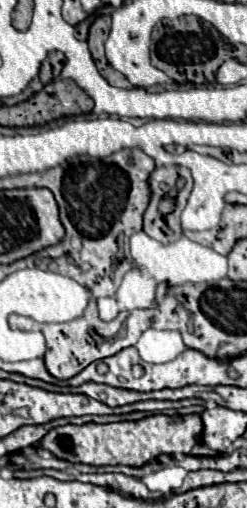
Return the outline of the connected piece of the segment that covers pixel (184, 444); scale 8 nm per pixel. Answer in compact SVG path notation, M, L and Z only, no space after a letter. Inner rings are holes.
M155 414L139 422L59 426L59 428L53 428L39 442L39 446L53 452L57 458L63 458L69 462L83 462L83 464L93 464L93 466L125 464L125 466L141 468L149 462L155 462L161 454L167 454L167 456L191 454L191 450L201 442L201 428L203 424L201 424L199 414L189 414L189 416Z

